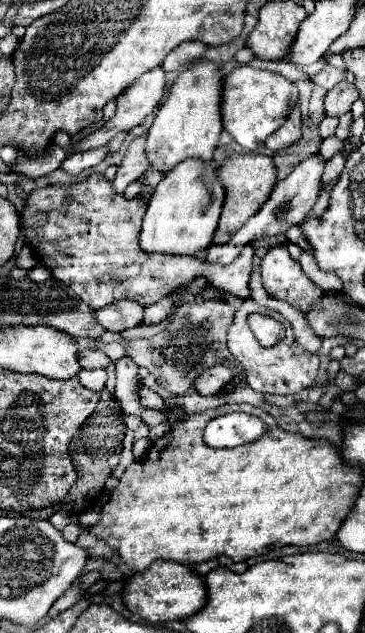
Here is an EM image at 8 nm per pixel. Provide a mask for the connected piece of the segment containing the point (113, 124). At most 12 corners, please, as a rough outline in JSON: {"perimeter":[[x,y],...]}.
{"perimeter":[[162,66],[142,74],[120,98],[116,116],[72,152],[100,148],[142,124],[166,90]]}

